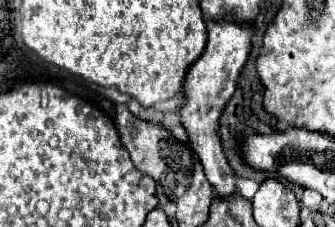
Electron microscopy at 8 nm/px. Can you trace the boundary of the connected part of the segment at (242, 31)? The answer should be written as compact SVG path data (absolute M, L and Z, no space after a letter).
M206 21L206 27L208 27L206 49L186 71L186 79L182 87L184 103L180 109L180 123L188 133L194 153L204 165L208 181L216 187L220 197L228 197L232 195L232 191L236 191L236 185L234 185L234 171L228 165L220 143L220 117L236 91L236 79L240 77L244 63L248 59L252 45L252 27L236 25L236 23L214 23L214 21Z

